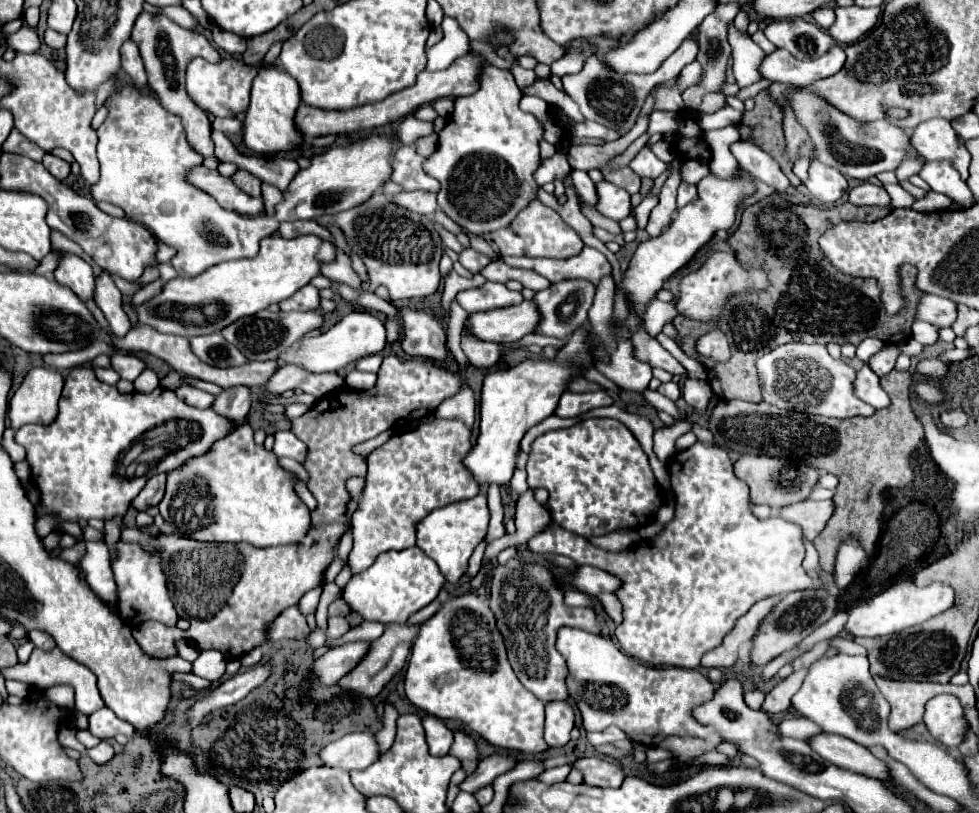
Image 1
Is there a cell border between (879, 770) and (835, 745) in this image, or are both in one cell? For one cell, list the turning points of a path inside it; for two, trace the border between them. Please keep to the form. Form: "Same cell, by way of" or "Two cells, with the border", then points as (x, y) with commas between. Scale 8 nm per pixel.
Same cell, by way of (857, 754)

